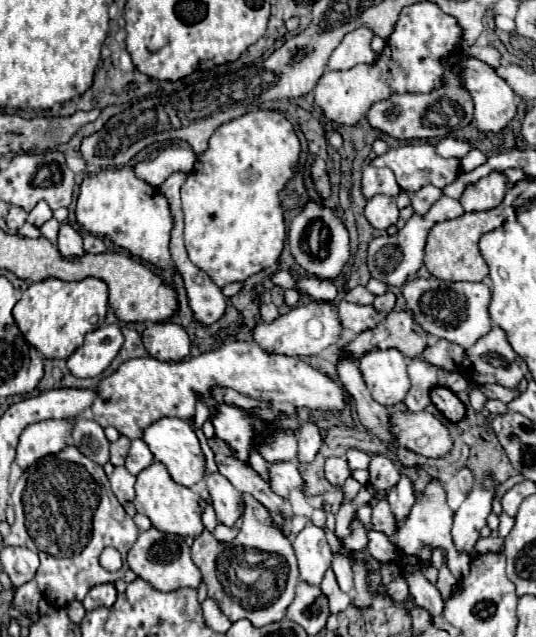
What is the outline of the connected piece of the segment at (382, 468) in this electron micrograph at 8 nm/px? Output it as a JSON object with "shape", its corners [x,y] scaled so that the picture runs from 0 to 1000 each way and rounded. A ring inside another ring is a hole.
{"shape":[[[692,714],[688,727],[688,761],[700,771],[722,771],[741,761],[744,755],[744,739],[733,730],[733,724],[718,714]]]}

